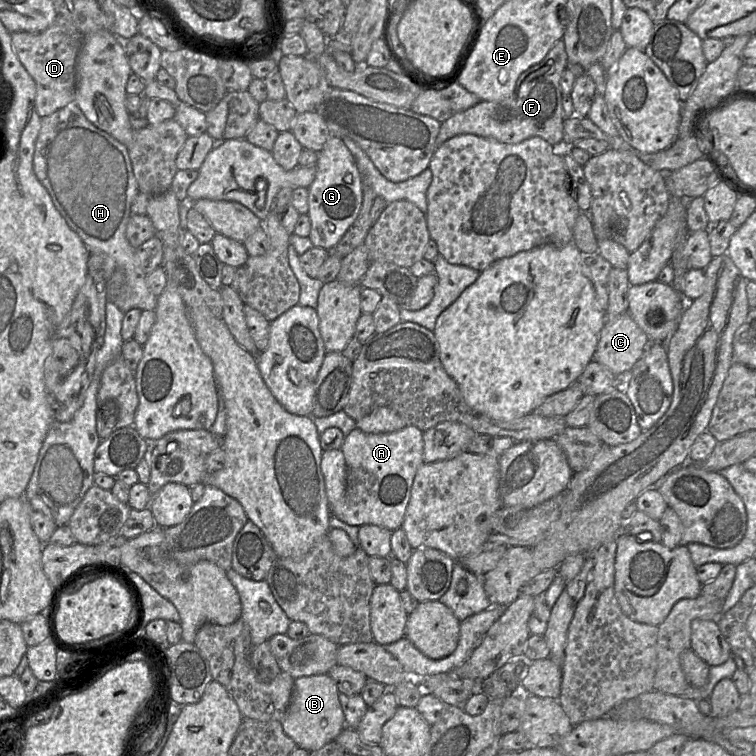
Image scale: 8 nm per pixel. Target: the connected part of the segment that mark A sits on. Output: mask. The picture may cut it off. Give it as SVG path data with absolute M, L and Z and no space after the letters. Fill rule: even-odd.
M412 425L390 433L365 433L355 428L344 437L341 451L346 463L346 486L343 496L333 504L331 515L354 526L372 524L394 531L402 526L412 483L423 462L423 431Z

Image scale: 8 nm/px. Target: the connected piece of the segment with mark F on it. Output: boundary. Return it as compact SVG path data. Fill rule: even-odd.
M560 39L540 63L531 66L519 76L510 97L502 101L480 101L442 122L436 137L436 148L461 134L493 138L507 144L518 144L531 137L541 137L552 146L560 143L564 136L563 123L566 118L562 107L560 79L567 67L565 44L563 39Z

